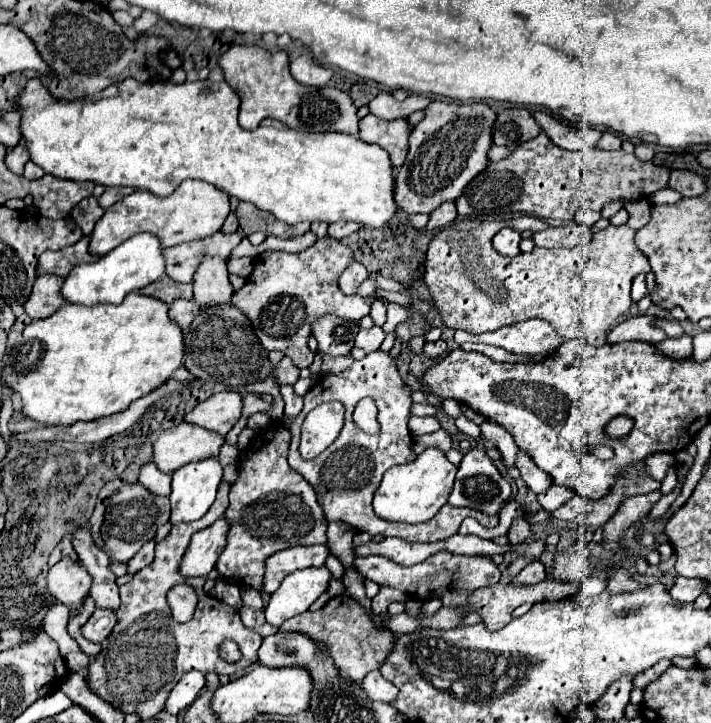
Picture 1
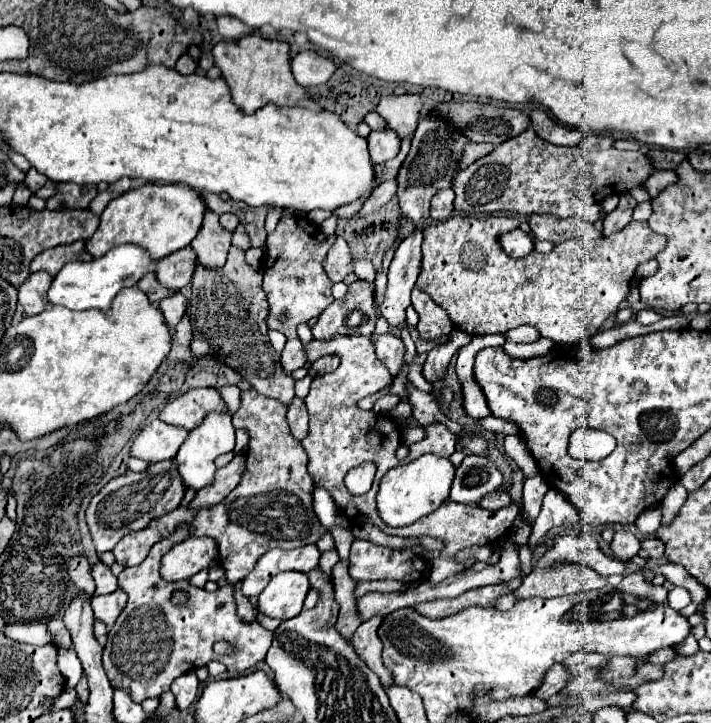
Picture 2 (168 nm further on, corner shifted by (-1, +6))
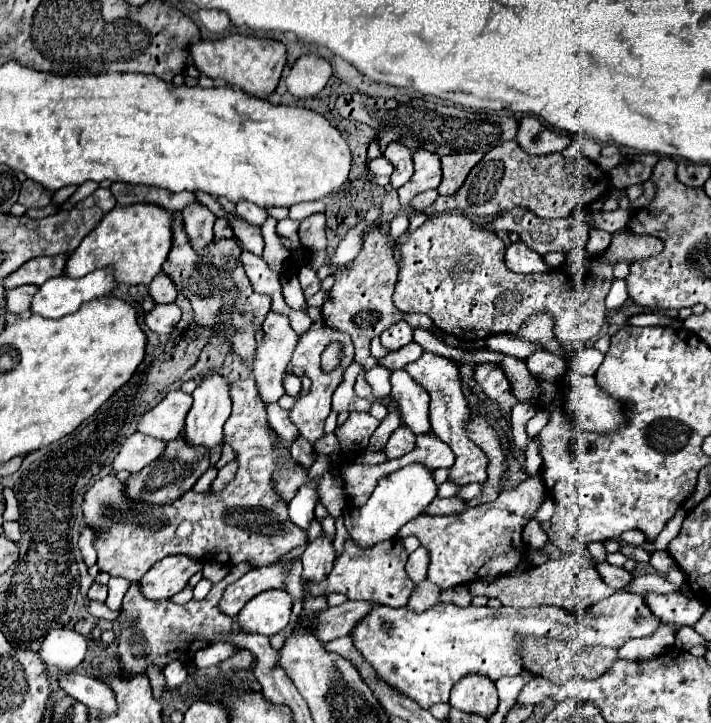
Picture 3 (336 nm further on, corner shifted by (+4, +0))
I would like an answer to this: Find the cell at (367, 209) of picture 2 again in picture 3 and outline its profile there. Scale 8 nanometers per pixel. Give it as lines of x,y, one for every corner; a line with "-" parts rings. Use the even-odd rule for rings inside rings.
388,144
384,150
384,158
394,164
394,174
390,176
390,184
394,190
404,186
412,178
412,152
402,144

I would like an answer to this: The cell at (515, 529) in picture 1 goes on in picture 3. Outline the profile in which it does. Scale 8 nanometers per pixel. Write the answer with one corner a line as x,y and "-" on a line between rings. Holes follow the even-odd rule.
434,498
434,502
426,508
426,514
458,514
468,508
468,502
462,498

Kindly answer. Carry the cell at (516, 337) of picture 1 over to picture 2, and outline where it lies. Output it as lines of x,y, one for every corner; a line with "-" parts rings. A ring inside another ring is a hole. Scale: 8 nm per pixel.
519,326
519,328
513,328
509,332
505,332
507,340
511,342
523,342
523,344
531,344
539,338
539,332
533,328
533,326

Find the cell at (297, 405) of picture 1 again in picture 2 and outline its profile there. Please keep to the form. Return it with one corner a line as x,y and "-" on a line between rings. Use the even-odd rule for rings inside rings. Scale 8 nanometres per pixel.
293,398
291,406
287,410
287,422
289,422
291,434
297,440
303,440
309,434
309,416
307,416
305,402
301,398

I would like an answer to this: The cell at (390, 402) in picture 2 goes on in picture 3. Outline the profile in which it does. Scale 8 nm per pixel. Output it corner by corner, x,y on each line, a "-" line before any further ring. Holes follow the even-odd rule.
354,362
354,364
350,364
348,368
346,368
346,374
344,374
344,380
342,380
342,384
336,388
336,392
334,392
334,396
332,396
332,410
336,410
336,412
368,412
370,410
370,406
372,406
372,402
368,402
368,400
362,400
362,398
358,398
356,394
354,394
354,382
356,382
356,376
358,376
358,372
362,372
364,370
364,366
362,364
358,364
358,362

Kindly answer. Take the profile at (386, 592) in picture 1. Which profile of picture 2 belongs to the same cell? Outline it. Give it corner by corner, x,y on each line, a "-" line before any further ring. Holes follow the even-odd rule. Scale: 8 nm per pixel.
375,616
375,618
367,620
365,624
361,624
355,630
355,634
351,636
349,644
355,648
357,656
379,676
379,682
385,688
391,688
395,682
393,682
391,672
385,668
385,664
381,660
381,642
377,636
377,628
379,628
381,620
383,620
381,616

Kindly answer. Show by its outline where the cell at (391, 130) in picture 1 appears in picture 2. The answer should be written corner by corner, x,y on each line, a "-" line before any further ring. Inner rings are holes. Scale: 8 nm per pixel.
381,130
381,132
371,132
369,136
369,152
371,152
371,160
373,164
385,164
387,160
395,158
399,152
399,138
393,130

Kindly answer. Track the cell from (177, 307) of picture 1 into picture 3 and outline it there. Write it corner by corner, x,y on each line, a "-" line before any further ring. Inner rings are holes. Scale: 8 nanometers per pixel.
174,302
172,304
156,304
154,310
146,314
146,324
156,334
164,336
164,334
170,334
174,330
180,316
182,316
182,312

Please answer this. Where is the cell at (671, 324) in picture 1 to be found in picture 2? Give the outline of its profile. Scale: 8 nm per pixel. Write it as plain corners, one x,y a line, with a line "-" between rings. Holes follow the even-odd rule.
641,308
641,310
635,314
635,320
641,322
641,324
653,324
653,322
657,322
657,320
661,320
661,318
663,318
661,314
657,314
657,312
653,312
653,310
647,310
647,308

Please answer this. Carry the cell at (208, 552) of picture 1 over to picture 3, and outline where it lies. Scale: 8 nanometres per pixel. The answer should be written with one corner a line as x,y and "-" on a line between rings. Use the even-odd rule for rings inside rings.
166,556
140,580
142,594
150,600
166,600
180,592
188,580
202,570
202,562
190,556

